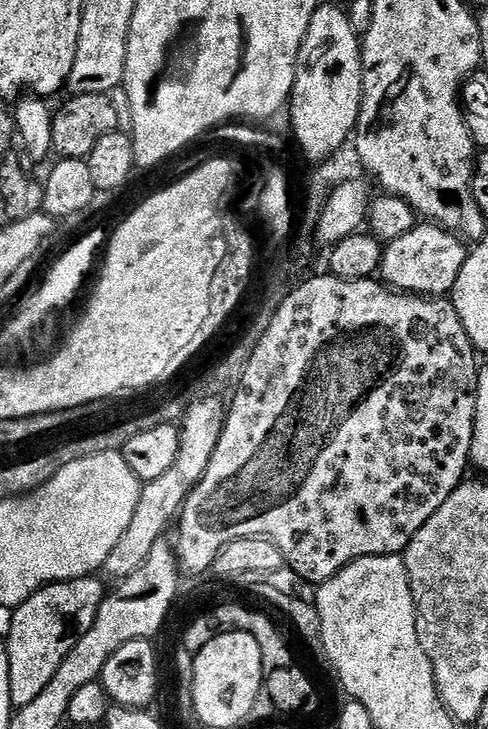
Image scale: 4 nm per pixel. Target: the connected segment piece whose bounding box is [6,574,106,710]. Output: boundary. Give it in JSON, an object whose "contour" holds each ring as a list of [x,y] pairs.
{"contour":[[[99,575],[83,576],[77,580],[60,580],[57,584],[47,584],[44,588],[38,589],[33,596],[26,598],[11,613],[12,621],[8,624],[8,665],[10,666],[10,698],[13,709],[19,710],[22,706],[30,706],[42,690],[50,683],[50,678],[58,674],[58,666],[66,662],[66,654],[74,650],[74,646],[94,626],[94,618],[98,618],[98,610],[102,606],[106,595],[104,584],[100,581]]]}

